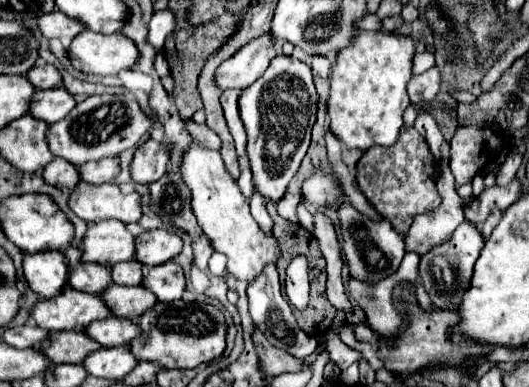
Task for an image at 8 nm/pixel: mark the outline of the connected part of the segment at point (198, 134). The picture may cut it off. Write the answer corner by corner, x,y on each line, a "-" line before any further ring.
190,120
187,123
187,130
195,140
200,142
203,147
208,149
213,148
216,150
221,149
220,138
206,124
196,125
196,123

